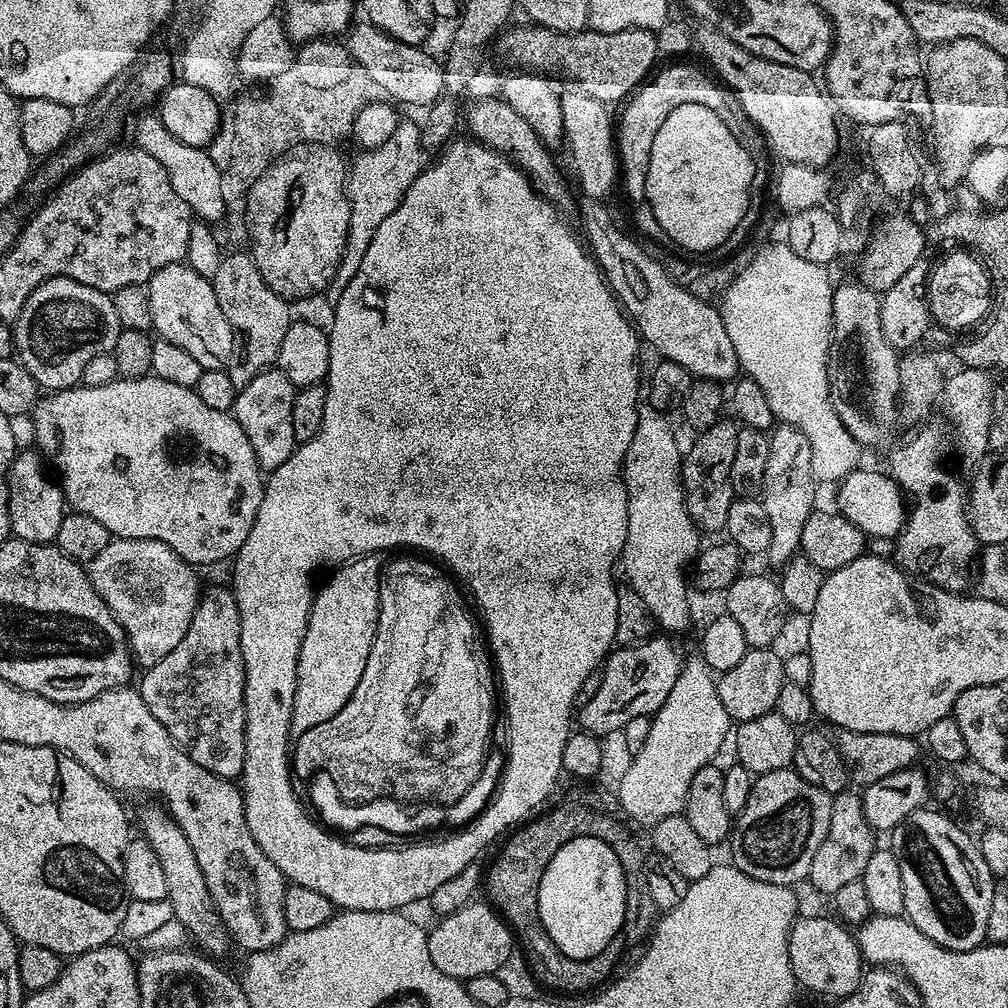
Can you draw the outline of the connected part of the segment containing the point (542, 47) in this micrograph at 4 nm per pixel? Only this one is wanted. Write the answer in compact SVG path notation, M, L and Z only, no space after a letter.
M539 26L528 27L532 28L508 28L503 33L504 56L512 66L537 74L565 72L572 79L569 81L585 88L606 106L616 103L619 105L625 98L631 97L653 71L652 63L658 60L656 34L648 28L631 28L618 30L614 34L602 34L591 30L567 33Z

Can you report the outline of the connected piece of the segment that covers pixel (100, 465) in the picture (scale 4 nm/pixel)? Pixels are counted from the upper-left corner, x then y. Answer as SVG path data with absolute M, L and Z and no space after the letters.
M151 374L140 376L137 380L118 378L114 382L106 382L104 386L77 386L75 388L62 388L45 396L48 397L46 397L45 400L43 397L43 399L37 403L30 416L30 421L32 420L32 428L36 431L37 445L35 444L35 447L53 469L56 467L57 470L60 471L60 476L58 475L60 490L64 493L65 501L67 501L75 511L90 514L90 518L95 518L98 522L102 522L102 526L106 526L106 530L113 537L122 540L157 540L158 542L162 542L166 546L170 546L170 550L174 550L174 554L178 554L183 558L183 560L185 560L185 562L187 562L187 564L193 566L201 566L200 564L216 564L219 560L225 560L225 562L228 562L235 557L236 552L242 546L242 542L246 542L246 534L250 534L250 526L254 526L254 518L258 514L258 506L264 497L264 485L266 480L262 475L260 464L256 461L254 450L250 446L250 438L246 438L246 434L242 430L242 426L238 426L238 422L231 412L214 410L210 406L206 406L206 402L202 402L202 398L198 398L198 394L195 390L187 388L186 386L174 386L174 382L166 382L162 378L158 378Z

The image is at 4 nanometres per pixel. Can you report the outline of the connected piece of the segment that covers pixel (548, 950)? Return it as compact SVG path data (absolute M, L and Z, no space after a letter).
M560 804L557 808L550 809L545 816L539 816L537 815L531 822L517 827L503 841L504 849L497 854L496 861L490 866L487 865L486 892L488 888L489 896L487 899L502 917L504 923L511 928L512 935L518 941L519 947L521 944L520 948L531 965L537 985L544 987L545 984L546 987L553 988L556 992L588 994L599 989L613 975L611 972L615 970L616 963L619 962L620 955L624 952L625 937L616 936L610 942L610 946L606 946L606 950L602 950L602 954L589 960L566 958L562 954L562 950L558 950L558 946L554 946L550 934L546 934L546 930L542 926L542 918L538 914L538 886L542 882L544 868L550 866L550 858L554 858L554 854L558 854L558 850L566 840L573 840L579 836L598 838L606 841L614 850L614 854L618 854L618 862L624 871L624 884L629 893L633 897L643 897L648 891L644 877L646 851L644 852L643 846L614 817L603 816L602 813L595 812L594 809L587 808L584 804Z

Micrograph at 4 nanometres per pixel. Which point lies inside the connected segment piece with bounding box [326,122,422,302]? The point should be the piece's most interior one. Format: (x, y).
(377, 181)

